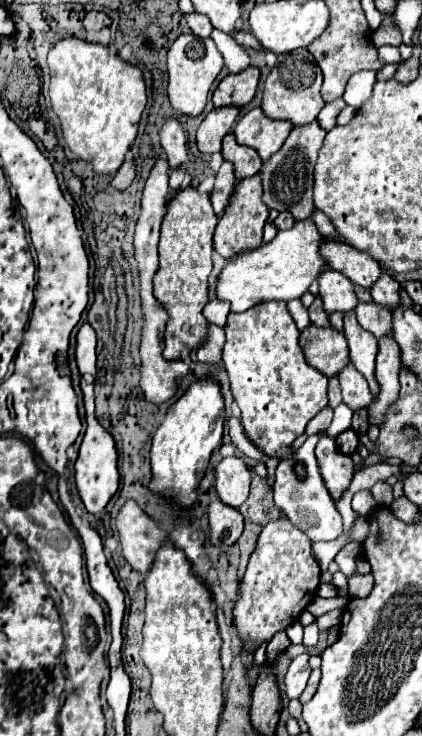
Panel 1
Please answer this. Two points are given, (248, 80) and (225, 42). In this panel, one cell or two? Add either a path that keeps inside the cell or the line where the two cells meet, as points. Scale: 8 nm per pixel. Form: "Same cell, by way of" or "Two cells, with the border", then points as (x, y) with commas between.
Two cells, with the border (230, 74), (234, 75), (243, 72), (244, 70), (246, 70), (246, 68), (249, 68), (251, 66)

